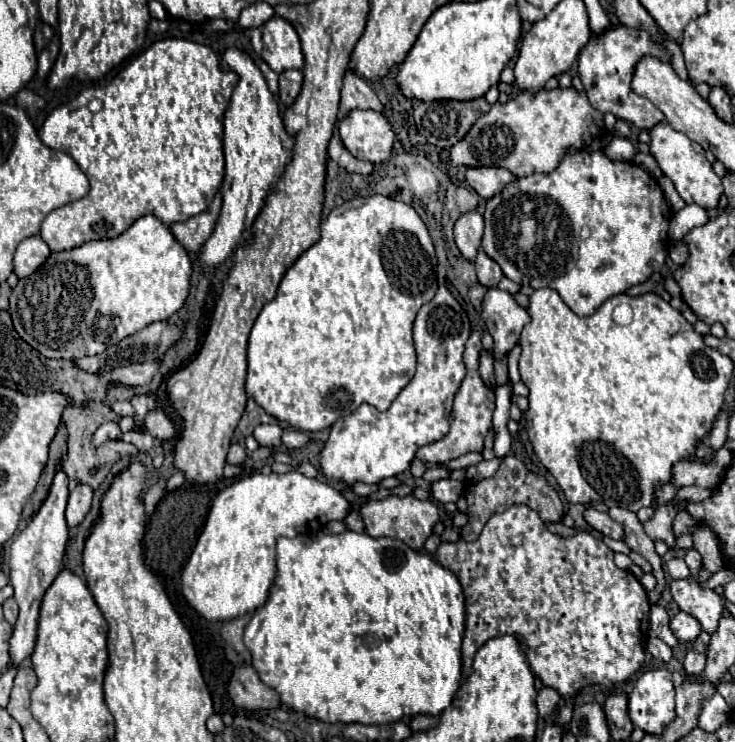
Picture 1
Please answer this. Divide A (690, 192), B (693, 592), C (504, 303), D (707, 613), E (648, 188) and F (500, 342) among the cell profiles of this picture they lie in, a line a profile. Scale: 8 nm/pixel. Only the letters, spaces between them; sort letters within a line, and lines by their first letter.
A
B D
C F
E

